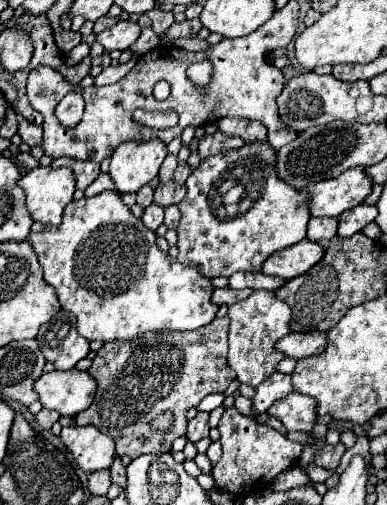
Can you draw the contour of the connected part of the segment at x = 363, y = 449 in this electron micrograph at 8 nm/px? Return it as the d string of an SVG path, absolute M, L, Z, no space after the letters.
M359 437L357 439L357 443L351 447L351 449L347 449L345 451L345 455L343 455L343 459L341 459L341 465L337 467L337 475L341 475L345 469L347 469L347 465L349 465L349 461L351 461L351 457L353 455L363 455L365 459L367 459L367 463L371 461L371 453L369 453L369 439L367 437Z

